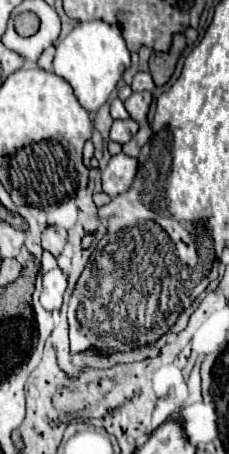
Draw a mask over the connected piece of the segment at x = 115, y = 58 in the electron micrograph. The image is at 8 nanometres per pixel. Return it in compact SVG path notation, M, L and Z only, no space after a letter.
M107 21L79 23L57 45L53 71L73 87L75 97L89 113L95 113L107 101L107 97L111 95L129 65L129 49L125 45L121 29L121 25L109 25Z

